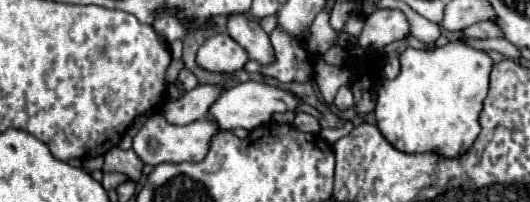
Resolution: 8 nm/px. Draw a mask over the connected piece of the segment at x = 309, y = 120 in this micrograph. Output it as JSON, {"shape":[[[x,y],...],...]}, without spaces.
{"shape":[[[304,112],[296,115],[292,125],[299,131],[313,134],[318,134],[321,129],[319,120],[314,116]]]}

